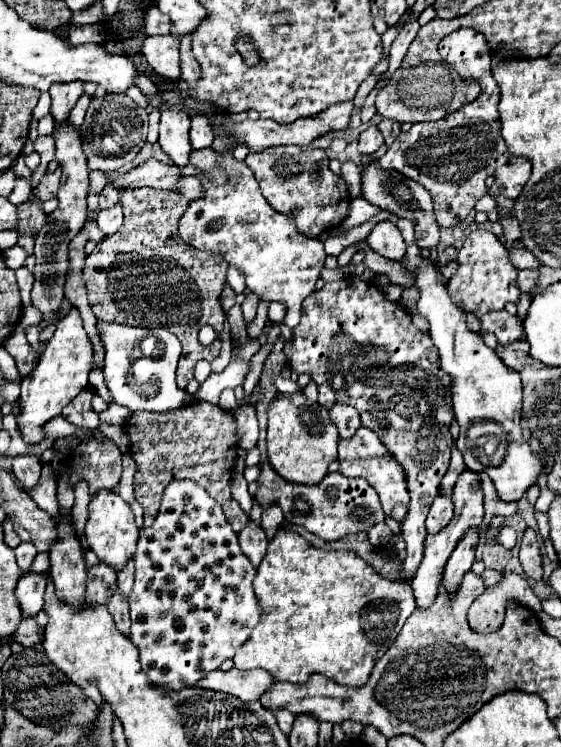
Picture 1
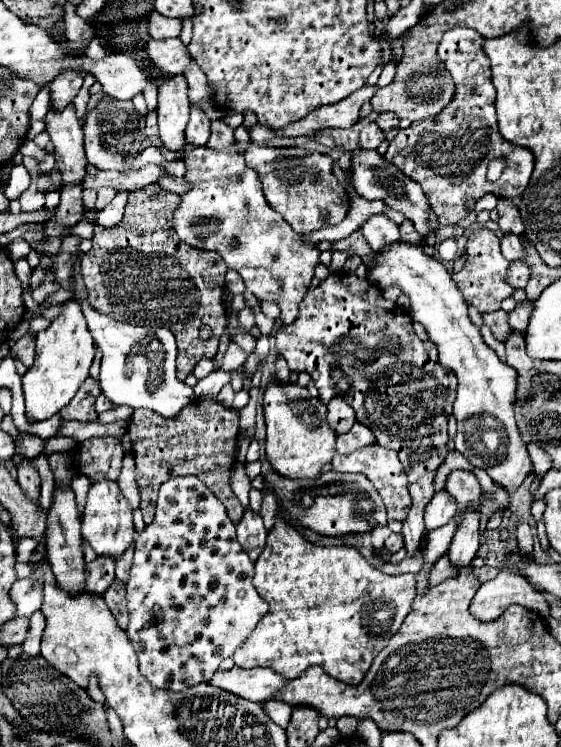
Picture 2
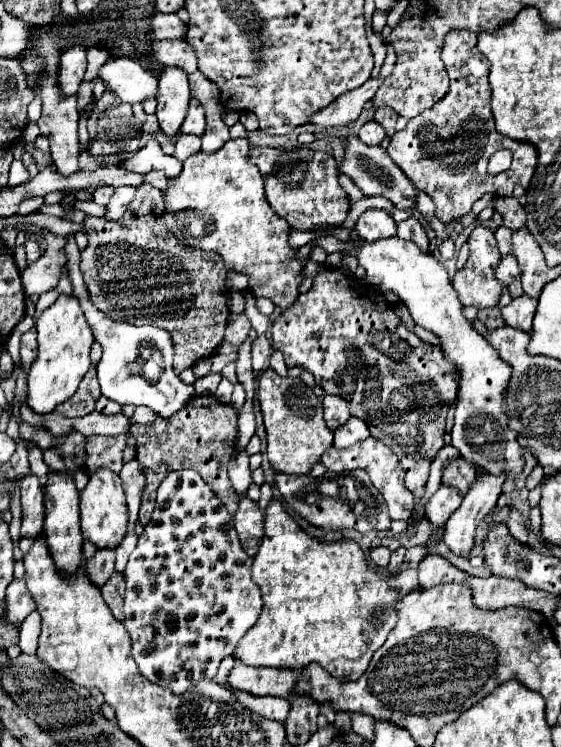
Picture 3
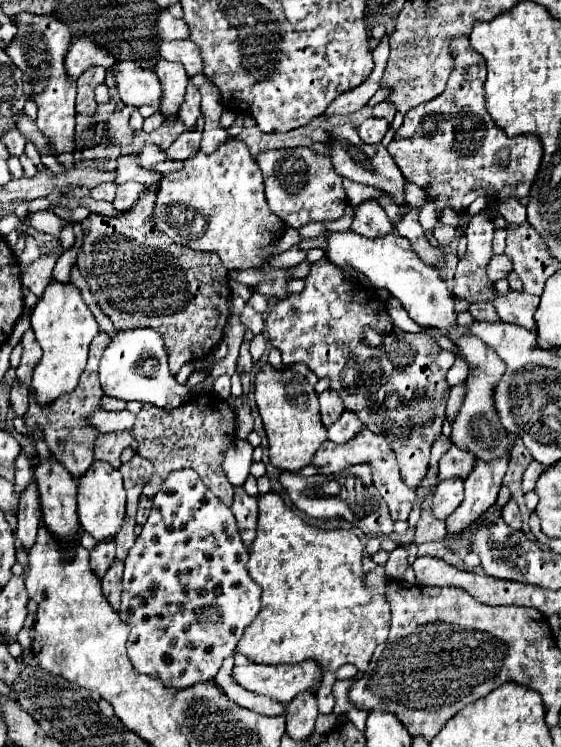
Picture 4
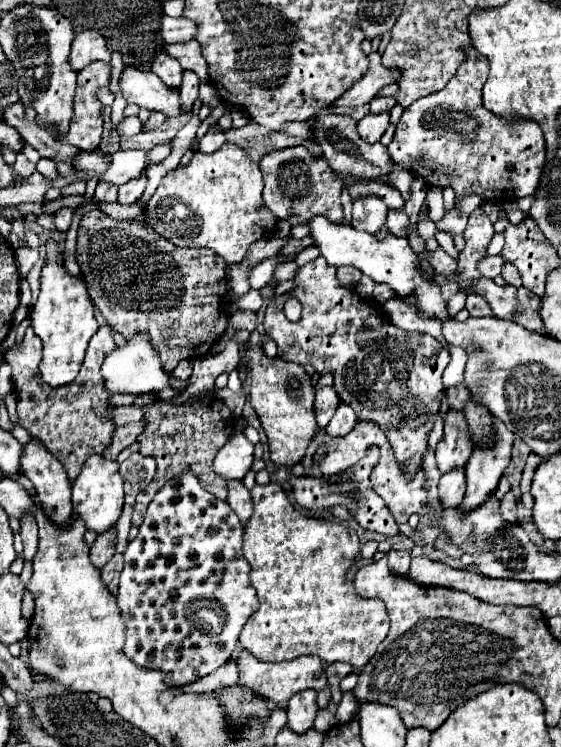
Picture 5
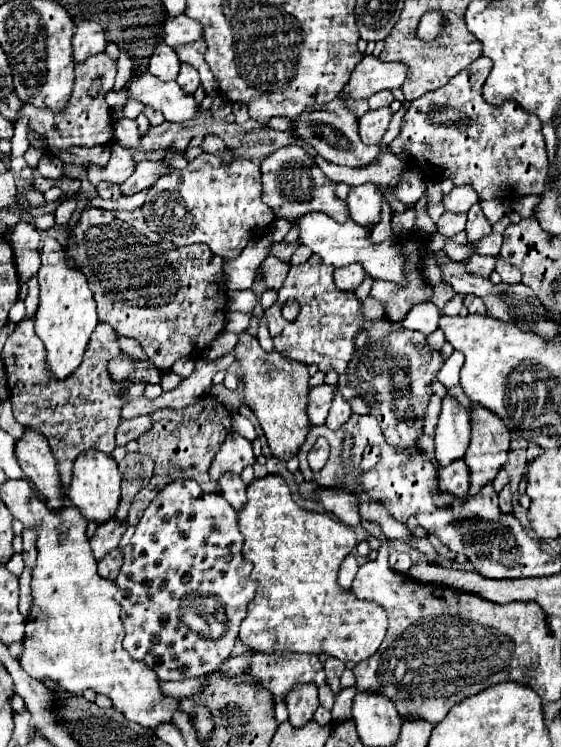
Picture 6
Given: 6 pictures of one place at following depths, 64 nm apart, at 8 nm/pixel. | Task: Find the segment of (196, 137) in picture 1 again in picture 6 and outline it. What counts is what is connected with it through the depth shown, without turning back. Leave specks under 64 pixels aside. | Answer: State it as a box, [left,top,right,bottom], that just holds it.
[176,62,200,94]

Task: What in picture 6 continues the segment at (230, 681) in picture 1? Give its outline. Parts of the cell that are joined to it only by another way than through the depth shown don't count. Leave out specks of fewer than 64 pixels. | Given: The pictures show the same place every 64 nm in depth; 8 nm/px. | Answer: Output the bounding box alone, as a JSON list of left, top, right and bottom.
[248,652,334,710]

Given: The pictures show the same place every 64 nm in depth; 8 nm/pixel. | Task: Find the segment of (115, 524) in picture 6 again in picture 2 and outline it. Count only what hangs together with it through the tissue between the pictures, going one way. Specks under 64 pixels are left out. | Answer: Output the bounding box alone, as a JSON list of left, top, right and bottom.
[86,556,114,594]

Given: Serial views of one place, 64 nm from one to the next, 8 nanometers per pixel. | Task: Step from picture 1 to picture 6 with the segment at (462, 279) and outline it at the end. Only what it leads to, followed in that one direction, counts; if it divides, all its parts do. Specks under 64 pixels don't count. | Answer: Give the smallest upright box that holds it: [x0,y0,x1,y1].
[466,204,492,246]

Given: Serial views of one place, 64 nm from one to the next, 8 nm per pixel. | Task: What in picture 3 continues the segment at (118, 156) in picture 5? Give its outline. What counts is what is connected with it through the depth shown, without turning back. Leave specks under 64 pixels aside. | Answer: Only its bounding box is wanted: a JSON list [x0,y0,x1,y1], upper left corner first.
[144,172,168,190]

